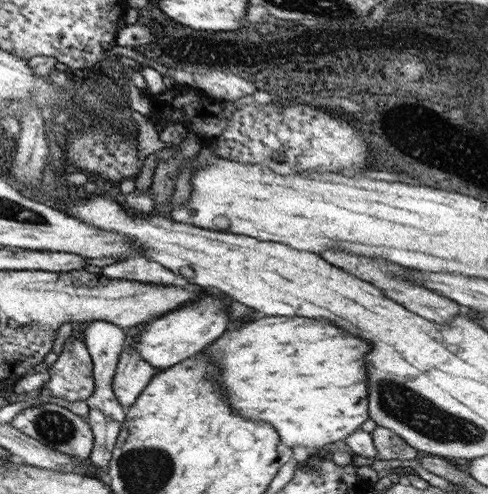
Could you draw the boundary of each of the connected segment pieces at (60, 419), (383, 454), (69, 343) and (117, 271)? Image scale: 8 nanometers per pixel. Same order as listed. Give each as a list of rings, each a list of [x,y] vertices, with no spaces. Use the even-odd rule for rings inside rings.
[[[41,403],[35,407],[22,409],[12,418],[10,425],[25,436],[38,440],[53,450],[65,453],[65,456],[81,461],[89,458],[93,446],[90,426],[81,417],[57,404]]]
[[[376,426],[370,435],[376,452],[375,461],[412,460],[417,456],[414,448],[411,448],[400,436],[389,429]]]
[[[69,335],[63,342],[62,350],[55,362],[48,368],[49,379],[44,387],[51,391],[51,396],[67,402],[85,400],[93,392],[92,360],[88,350],[79,338]]]
[[[129,256],[121,261],[100,268],[101,276],[114,280],[129,280],[143,284],[169,286],[178,281],[168,268],[141,256]]]

